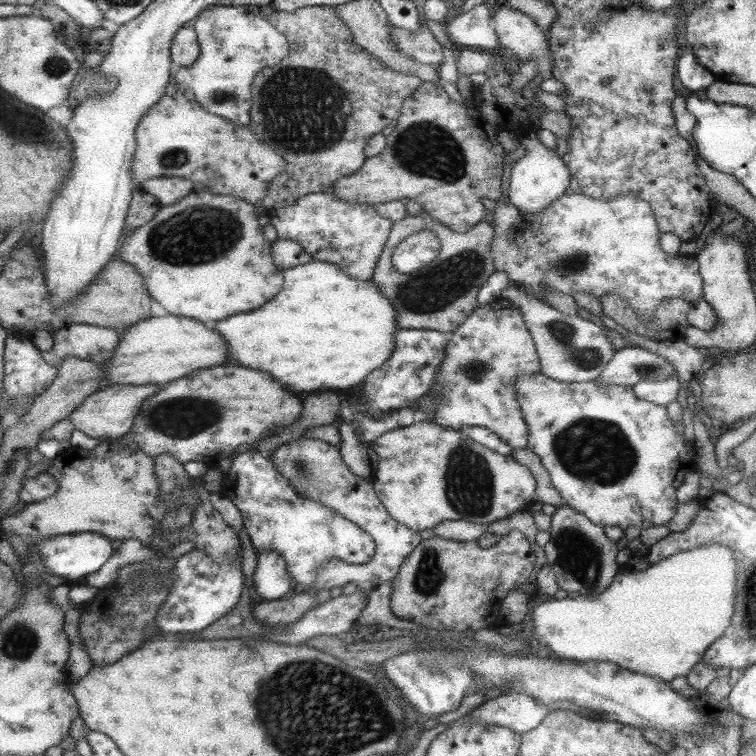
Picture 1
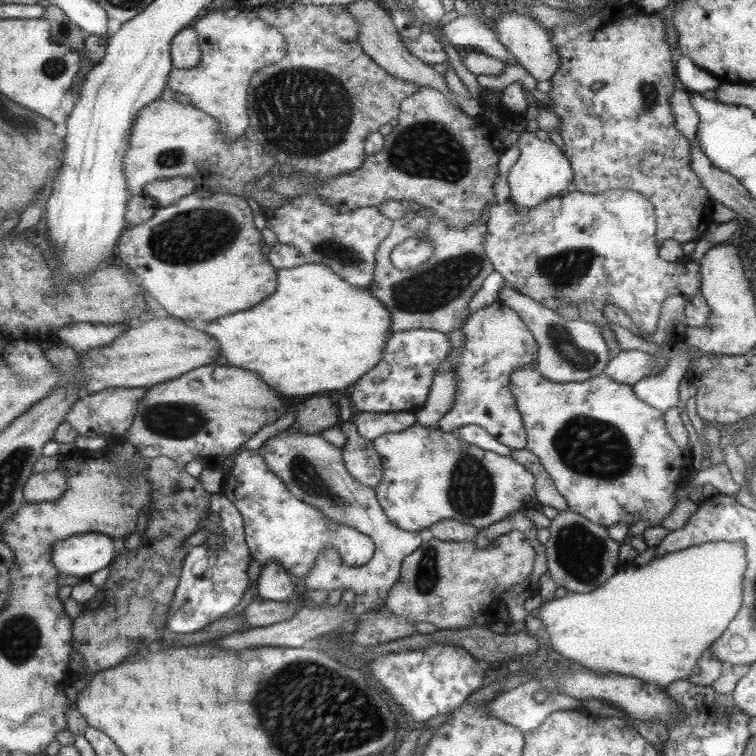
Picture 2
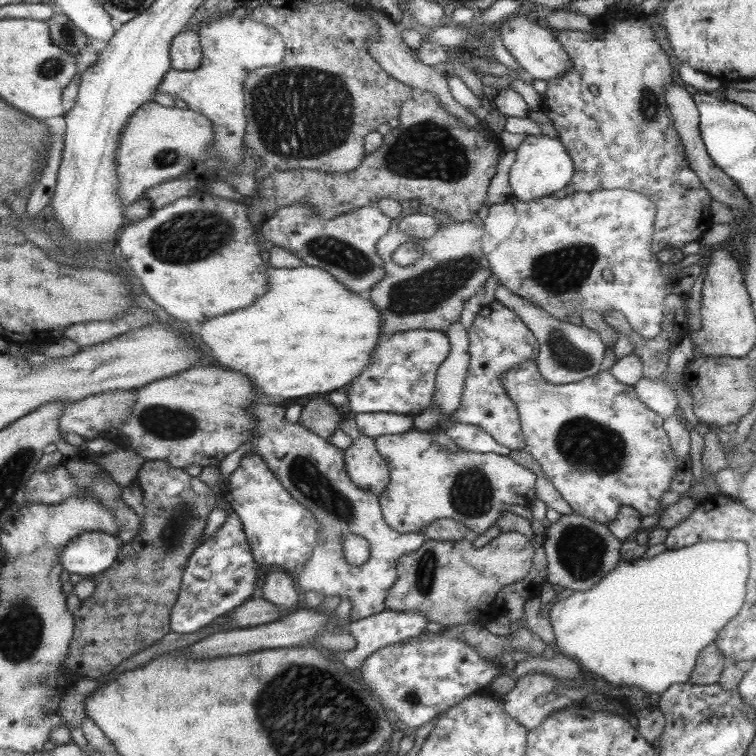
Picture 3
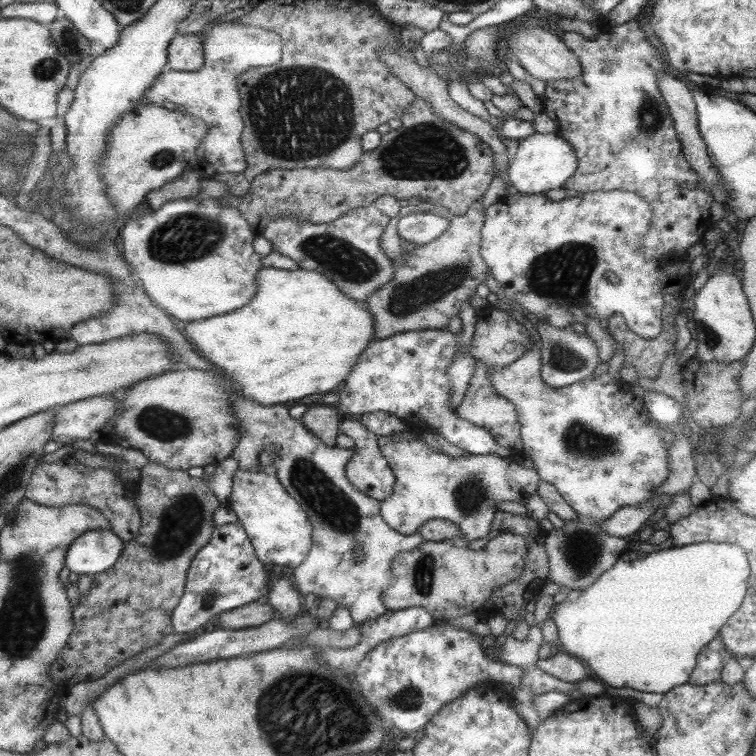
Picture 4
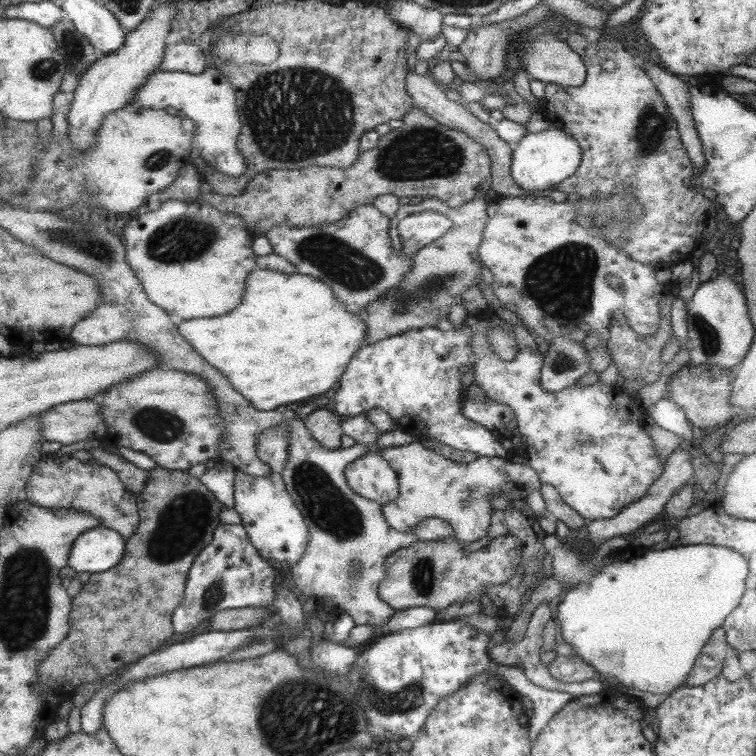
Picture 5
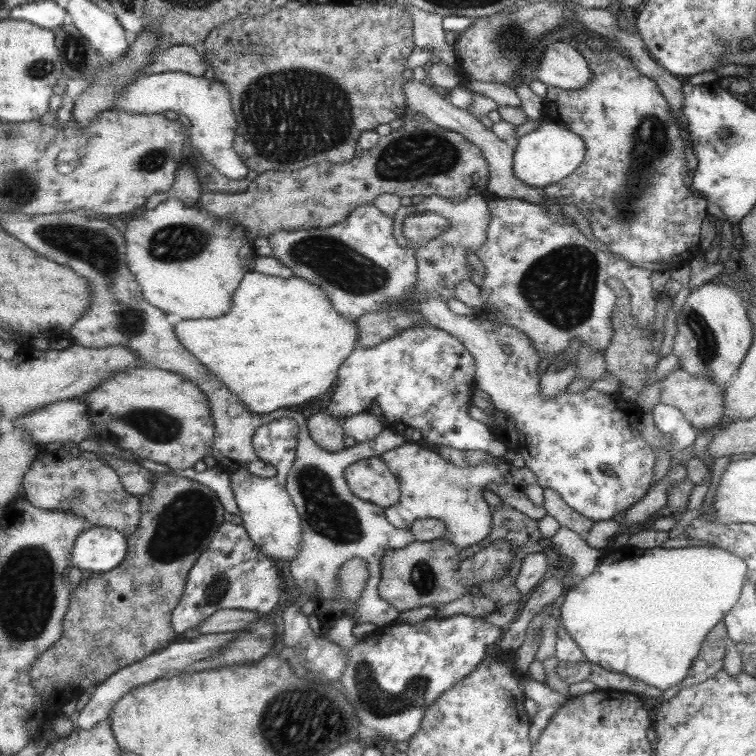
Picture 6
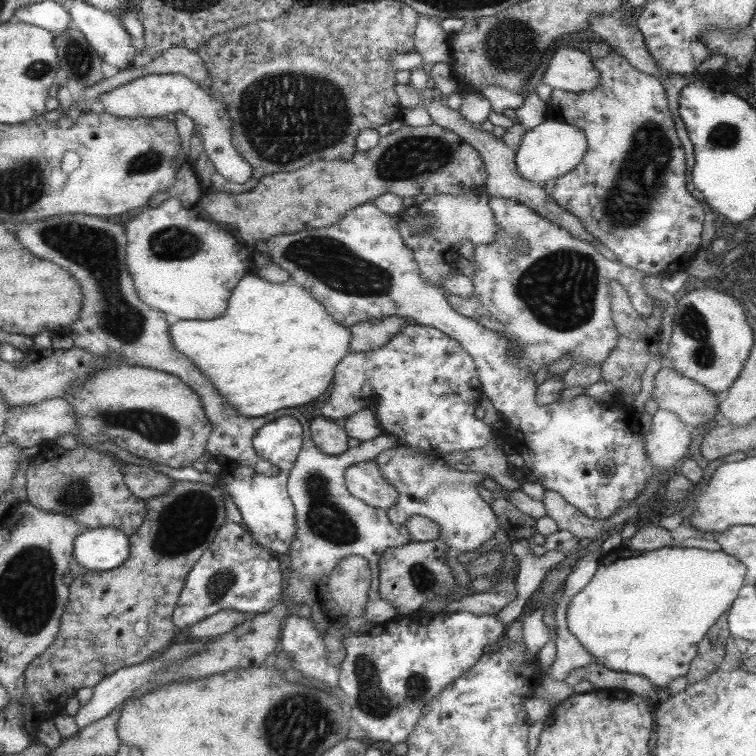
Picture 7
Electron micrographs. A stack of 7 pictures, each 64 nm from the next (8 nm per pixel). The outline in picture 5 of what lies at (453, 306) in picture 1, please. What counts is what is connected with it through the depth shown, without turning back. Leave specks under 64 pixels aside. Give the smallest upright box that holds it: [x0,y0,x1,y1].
[362,196,487,344]

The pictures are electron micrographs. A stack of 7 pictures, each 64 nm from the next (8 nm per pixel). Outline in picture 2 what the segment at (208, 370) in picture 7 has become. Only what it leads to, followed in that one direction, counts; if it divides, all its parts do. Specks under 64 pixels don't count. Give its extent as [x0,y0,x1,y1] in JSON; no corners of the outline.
[204,263,392,398]

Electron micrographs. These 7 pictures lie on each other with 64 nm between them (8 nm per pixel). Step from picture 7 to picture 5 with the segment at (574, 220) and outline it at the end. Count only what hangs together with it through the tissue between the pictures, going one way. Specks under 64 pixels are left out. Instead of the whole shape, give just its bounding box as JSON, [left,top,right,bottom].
[405,70,541,197]

